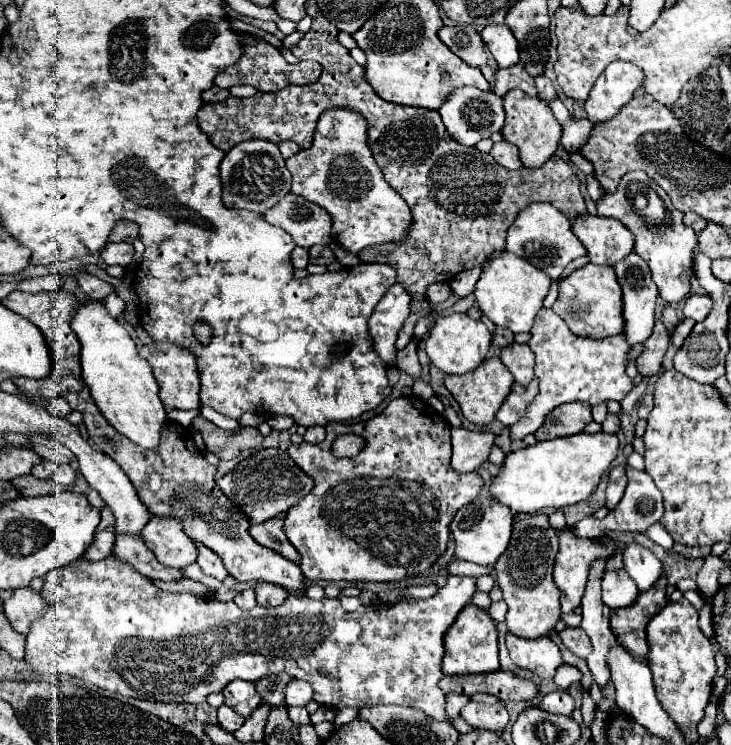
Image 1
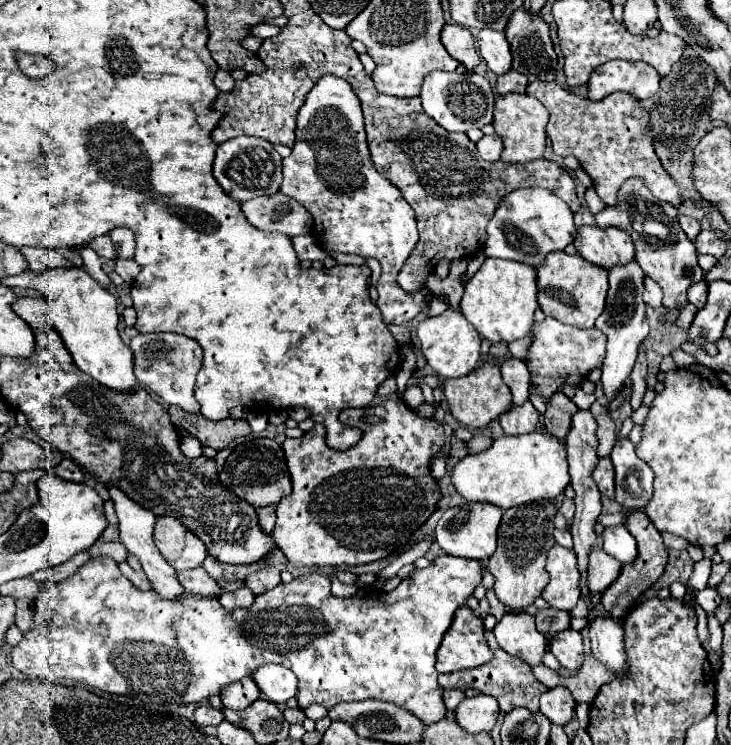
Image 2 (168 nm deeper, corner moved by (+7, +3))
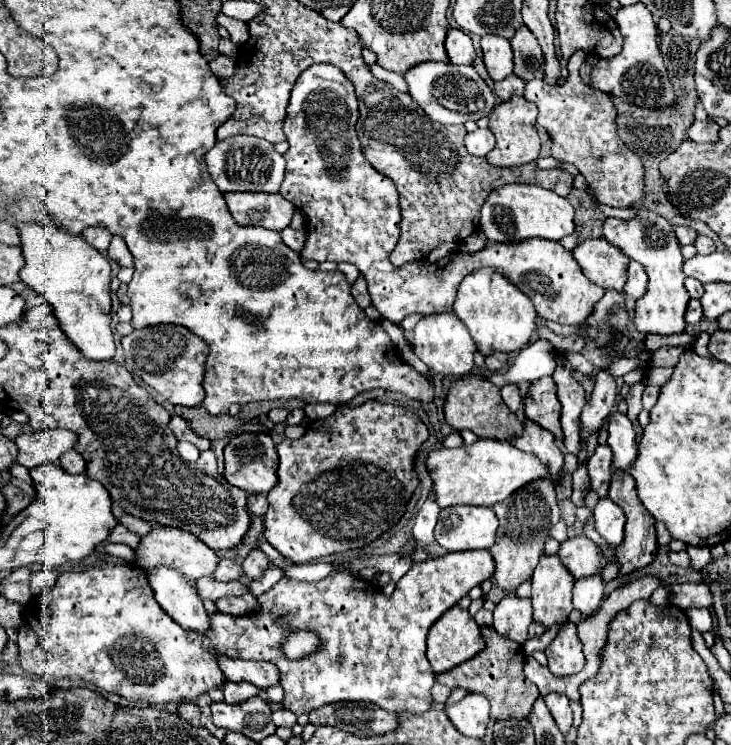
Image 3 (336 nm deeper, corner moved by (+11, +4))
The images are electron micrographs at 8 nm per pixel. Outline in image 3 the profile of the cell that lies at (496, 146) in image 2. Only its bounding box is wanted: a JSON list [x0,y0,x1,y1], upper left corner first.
[466,128,494,156]

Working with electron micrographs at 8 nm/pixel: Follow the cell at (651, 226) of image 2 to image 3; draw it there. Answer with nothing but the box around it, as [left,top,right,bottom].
[602,208,690,334]

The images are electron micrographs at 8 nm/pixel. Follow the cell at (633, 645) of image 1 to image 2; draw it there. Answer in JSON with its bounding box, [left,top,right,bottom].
[602,511,668,619]

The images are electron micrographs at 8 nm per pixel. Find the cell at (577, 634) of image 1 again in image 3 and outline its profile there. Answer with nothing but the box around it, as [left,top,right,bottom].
[544,622,586,676]

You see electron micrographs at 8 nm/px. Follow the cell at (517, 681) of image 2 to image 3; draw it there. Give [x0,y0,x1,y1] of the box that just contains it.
[436,628,540,720]

